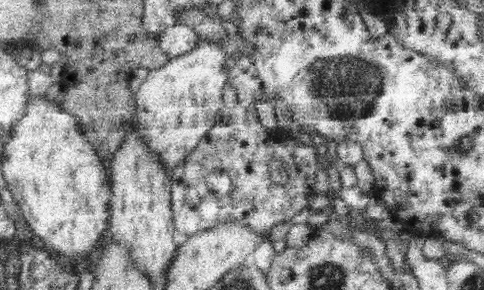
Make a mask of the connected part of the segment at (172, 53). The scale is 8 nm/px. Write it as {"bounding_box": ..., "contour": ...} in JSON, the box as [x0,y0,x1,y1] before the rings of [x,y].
{"bounding_box":[158,22,201,59],"contour":[[[182,22],[159,33],[158,37],[162,51],[168,54],[170,59],[196,50],[196,46],[200,44],[201,40],[201,37],[198,36],[198,33],[192,27]]]}

